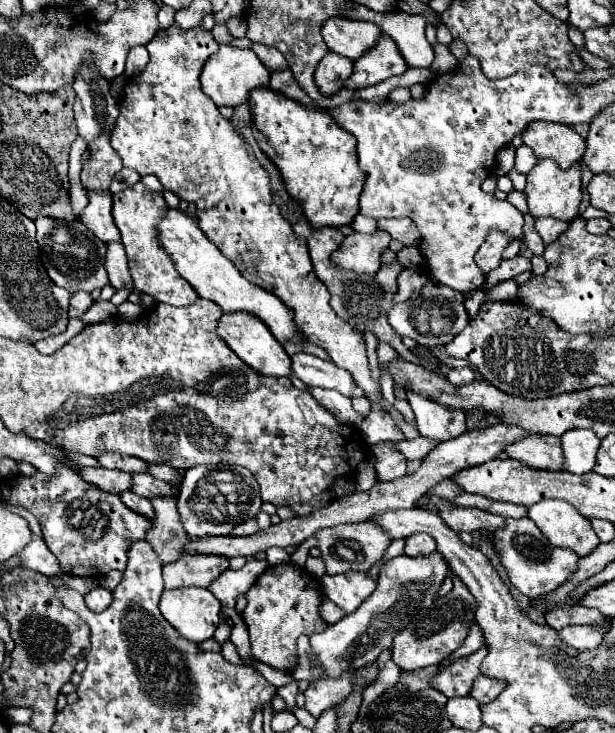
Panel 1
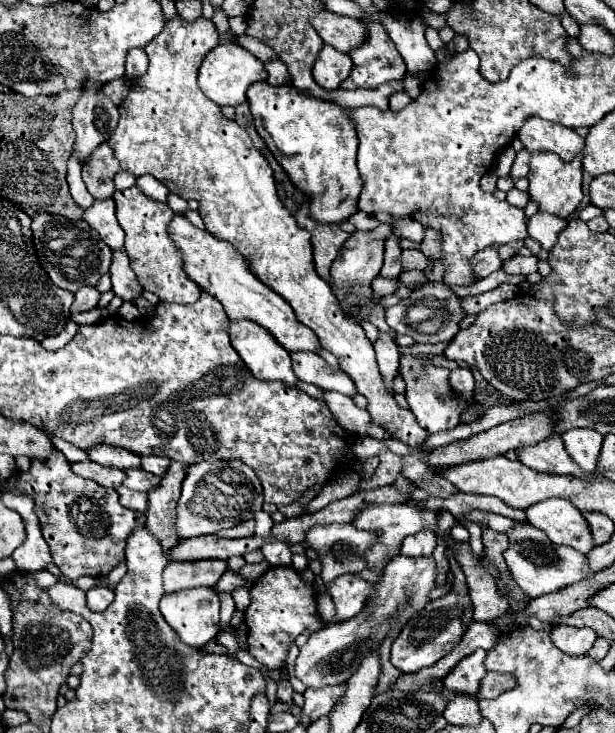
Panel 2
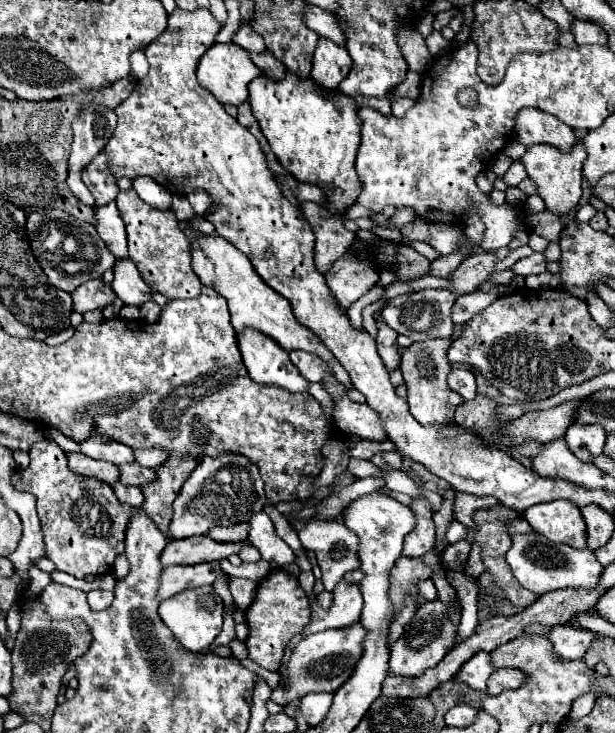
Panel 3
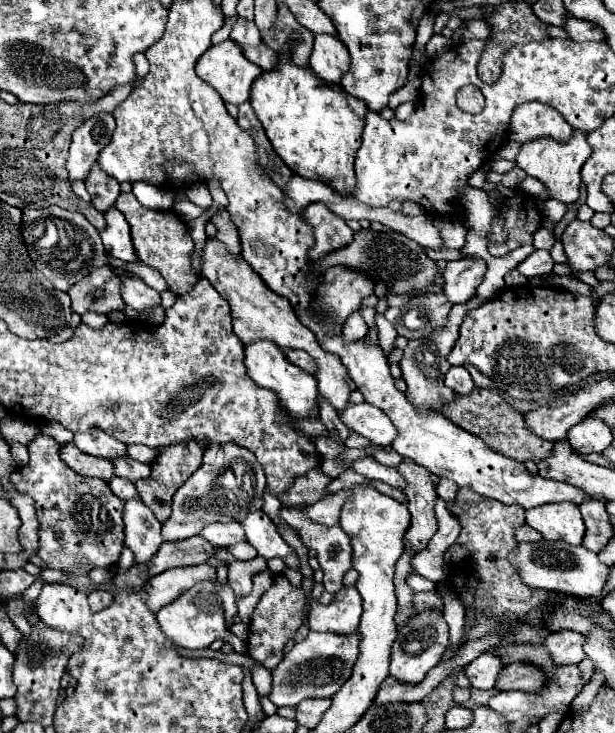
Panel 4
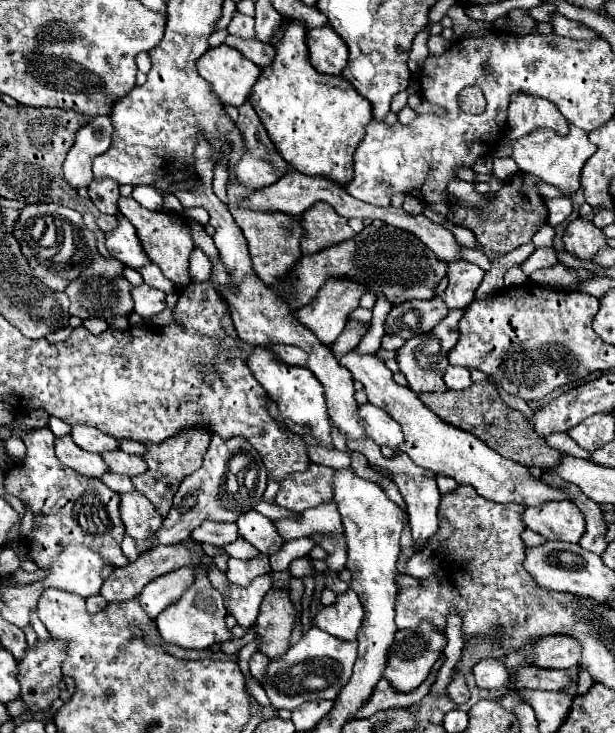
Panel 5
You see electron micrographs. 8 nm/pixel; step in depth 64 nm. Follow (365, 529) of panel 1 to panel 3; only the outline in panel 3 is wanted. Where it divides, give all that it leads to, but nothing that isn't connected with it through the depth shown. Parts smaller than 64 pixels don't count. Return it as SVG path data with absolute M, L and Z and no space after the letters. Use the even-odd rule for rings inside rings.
M296 516L288 518L288 522L298 532L302 546L316 552L316 560L318 560L318 566L322 570L322 584L328 592L332 592L336 588L336 584L342 580L342 576L346 572L358 568L358 556L356 556L358 538L342 522L338 522L338 520L324 522L324 520L312 520L312 518L296 518Z

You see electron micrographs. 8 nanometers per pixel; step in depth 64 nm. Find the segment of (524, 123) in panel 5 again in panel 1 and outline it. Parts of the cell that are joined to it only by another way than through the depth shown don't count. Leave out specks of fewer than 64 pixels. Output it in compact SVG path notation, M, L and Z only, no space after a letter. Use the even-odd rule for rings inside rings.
M532 122L522 132L522 140L530 146L536 158L554 158L560 166L570 168L584 154L584 138L570 126L554 122Z

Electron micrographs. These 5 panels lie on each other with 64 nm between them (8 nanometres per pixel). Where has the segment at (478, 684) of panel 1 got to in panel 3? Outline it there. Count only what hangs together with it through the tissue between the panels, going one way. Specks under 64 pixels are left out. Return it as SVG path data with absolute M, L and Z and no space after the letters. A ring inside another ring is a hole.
M504 668L504 670L496 670L492 676L490 676L490 686L486 688L486 692L490 696L498 696L500 692L504 690L514 690L514 688L520 688L524 686L528 680L528 676L518 670L518 668Z

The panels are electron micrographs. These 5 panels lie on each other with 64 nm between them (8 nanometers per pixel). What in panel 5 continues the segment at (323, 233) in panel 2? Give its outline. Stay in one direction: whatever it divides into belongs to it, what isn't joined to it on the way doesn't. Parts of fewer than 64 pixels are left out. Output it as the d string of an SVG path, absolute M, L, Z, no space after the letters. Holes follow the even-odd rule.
M326 202L312 204L302 214L302 254L314 254L326 246L350 240L356 232L348 226L346 218L338 216Z

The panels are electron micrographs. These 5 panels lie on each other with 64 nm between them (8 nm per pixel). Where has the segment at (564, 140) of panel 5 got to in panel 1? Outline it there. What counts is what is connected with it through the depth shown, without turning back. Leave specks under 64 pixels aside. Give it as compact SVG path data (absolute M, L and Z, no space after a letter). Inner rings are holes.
M542 158L534 164L534 168L528 172L528 184L526 184L526 196L528 196L528 210L532 216L552 216L564 222L570 222L576 218L580 202L582 202L582 190L580 190L580 164L576 162L568 170L562 170L556 160Z

